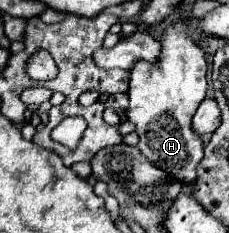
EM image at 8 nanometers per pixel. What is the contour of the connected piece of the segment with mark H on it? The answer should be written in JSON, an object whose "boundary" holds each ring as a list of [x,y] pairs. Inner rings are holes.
{"boundary":[[[184,22],[172,24],[160,42],[162,56],[158,64],[136,62],[130,70],[130,108],[124,114],[140,134],[140,152],[180,180],[184,188],[190,188],[196,182],[196,168],[204,158],[204,142],[192,130],[192,116],[206,96],[206,58],[204,50],[190,40]]]}

